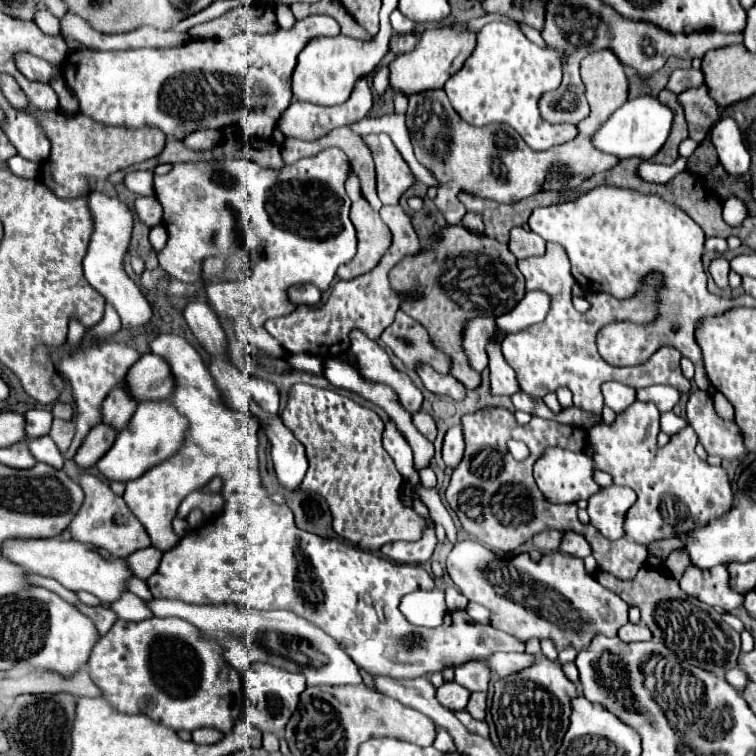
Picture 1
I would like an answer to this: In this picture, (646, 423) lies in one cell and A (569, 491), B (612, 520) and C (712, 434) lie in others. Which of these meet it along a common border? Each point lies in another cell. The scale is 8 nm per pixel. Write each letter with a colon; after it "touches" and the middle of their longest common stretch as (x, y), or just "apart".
A: touches (594, 462)
B: touches (629, 507)
C: touches (695, 431)

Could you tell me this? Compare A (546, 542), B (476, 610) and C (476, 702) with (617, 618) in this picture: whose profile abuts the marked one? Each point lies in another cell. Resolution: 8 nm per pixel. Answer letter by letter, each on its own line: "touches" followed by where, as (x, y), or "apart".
A: touches (550, 552)
B: touches (484, 607)
C: apart

